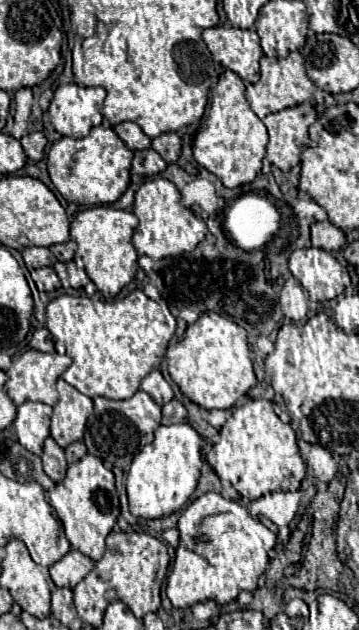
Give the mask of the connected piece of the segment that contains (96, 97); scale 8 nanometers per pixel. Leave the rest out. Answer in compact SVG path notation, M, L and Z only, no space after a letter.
M60 85L48 109L54 129L66 137L86 137L92 127L102 123L104 99L106 91L102 87Z

